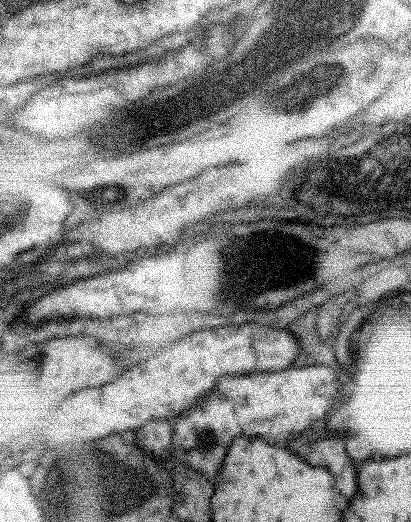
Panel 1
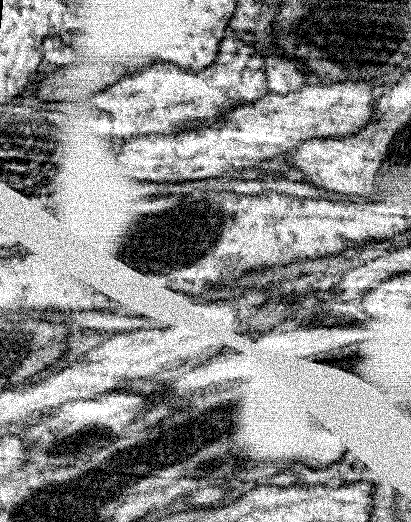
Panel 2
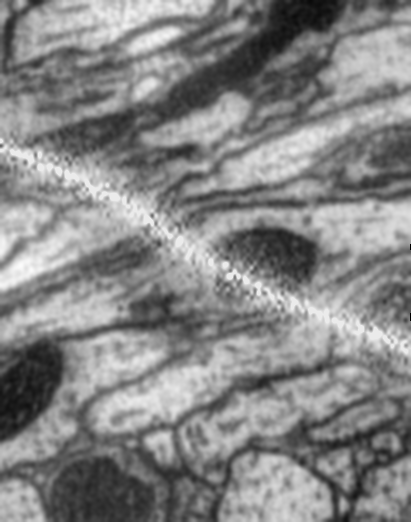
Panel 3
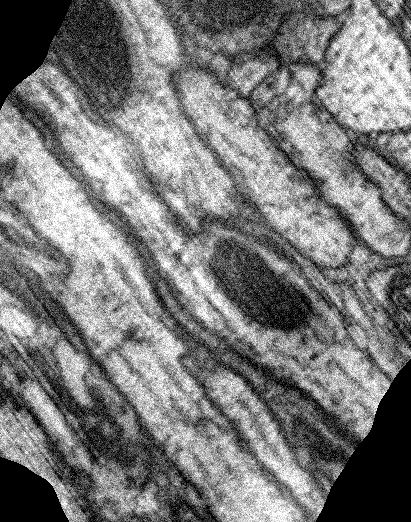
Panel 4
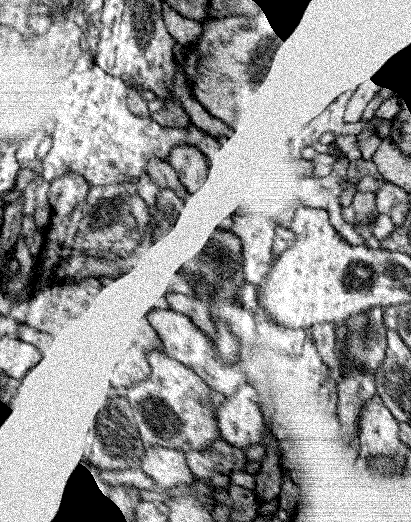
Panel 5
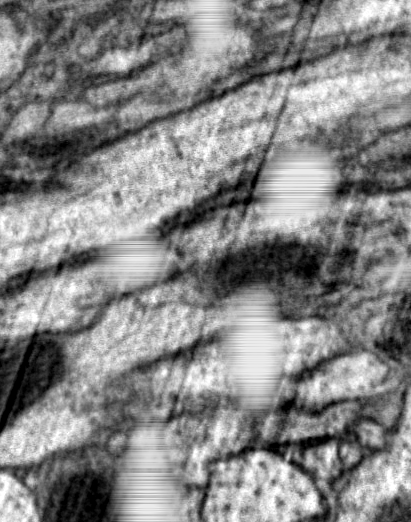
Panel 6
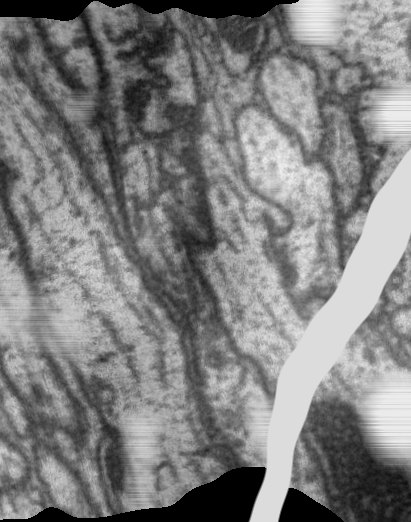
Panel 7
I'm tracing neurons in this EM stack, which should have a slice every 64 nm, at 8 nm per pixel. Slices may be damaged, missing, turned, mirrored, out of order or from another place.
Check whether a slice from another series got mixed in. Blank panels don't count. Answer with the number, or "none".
5

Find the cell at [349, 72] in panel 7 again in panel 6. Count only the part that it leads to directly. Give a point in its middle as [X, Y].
[372, 435]

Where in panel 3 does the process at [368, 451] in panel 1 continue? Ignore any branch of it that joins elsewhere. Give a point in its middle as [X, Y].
[364, 457]

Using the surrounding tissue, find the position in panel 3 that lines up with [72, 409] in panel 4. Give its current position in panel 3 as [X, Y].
[156, 62]

